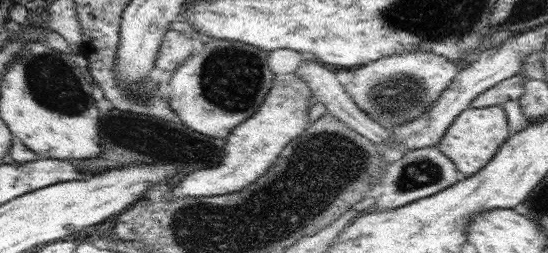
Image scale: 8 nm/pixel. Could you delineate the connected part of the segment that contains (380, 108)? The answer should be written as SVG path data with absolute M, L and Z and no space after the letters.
M405 50L401 54L393 54L360 66L353 72L355 76L345 88L363 112L393 131L393 128L409 124L411 120L423 116L437 104L443 90L460 74L457 65L431 50Z

